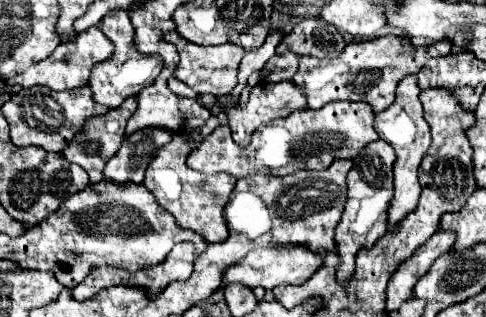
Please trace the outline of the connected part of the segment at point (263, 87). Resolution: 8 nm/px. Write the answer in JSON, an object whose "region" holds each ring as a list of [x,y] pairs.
{"region":[[[259,82],[249,96],[247,104],[223,104],[217,100],[217,106],[227,114],[227,124],[231,128],[233,140],[239,146],[247,146],[251,142],[251,134],[261,126],[261,124],[269,124],[275,118],[285,118],[295,110],[307,108],[307,100],[305,94],[299,86],[295,86],[293,82]]]}

